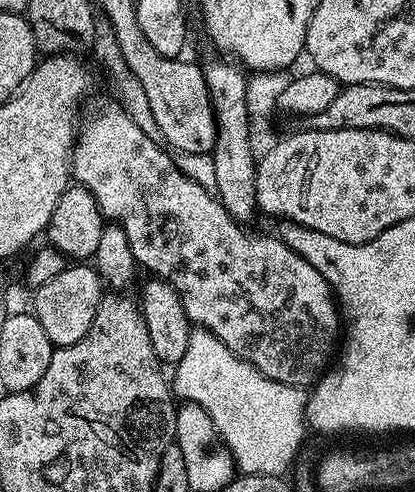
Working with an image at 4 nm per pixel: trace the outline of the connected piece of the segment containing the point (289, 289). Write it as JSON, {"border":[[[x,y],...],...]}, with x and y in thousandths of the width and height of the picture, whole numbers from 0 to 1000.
{"border":[[[263,205],[253,213],[251,226],[227,228],[205,250],[200,244],[190,252],[183,293],[173,299],[169,356],[190,378],[205,380],[222,394],[227,409],[236,409],[236,425],[251,435],[253,447],[282,453],[299,467],[304,490],[323,514],[330,537],[345,549],[349,543],[352,549],[366,551],[357,555],[364,555],[373,565],[400,569],[424,589],[455,657],[472,665],[492,665],[506,677],[516,677],[516,685],[525,685],[525,693],[535,693],[535,701],[545,701],[545,709],[554,709],[573,726],[583,726],[595,738],[612,742],[612,750],[622,750],[660,774],[687,778],[701,787],[742,791],[773,768],[776,756],[793,744],[790,728],[798,726],[800,703],[810,697],[810,679],[817,683],[824,673],[824,642],[800,598],[800,581],[790,577],[786,563],[776,563],[776,555],[766,555],[766,547],[757,547],[757,539],[747,539],[747,530],[737,530],[718,514],[708,514],[708,506],[699,506],[663,476],[624,478],[617,470],[588,470],[598,465],[559,445],[554,433],[545,433],[545,425],[518,394],[504,382],[487,378],[482,368],[458,368],[458,360],[448,360],[448,352],[439,352],[439,343],[429,343],[429,335],[419,335],[412,313],[388,293],[361,287],[361,278],[352,278],[352,270],[342,270],[342,262],[333,262],[333,254],[323,254],[323,246],[313,246],[313,238],[294,224],[287,209]]]}

